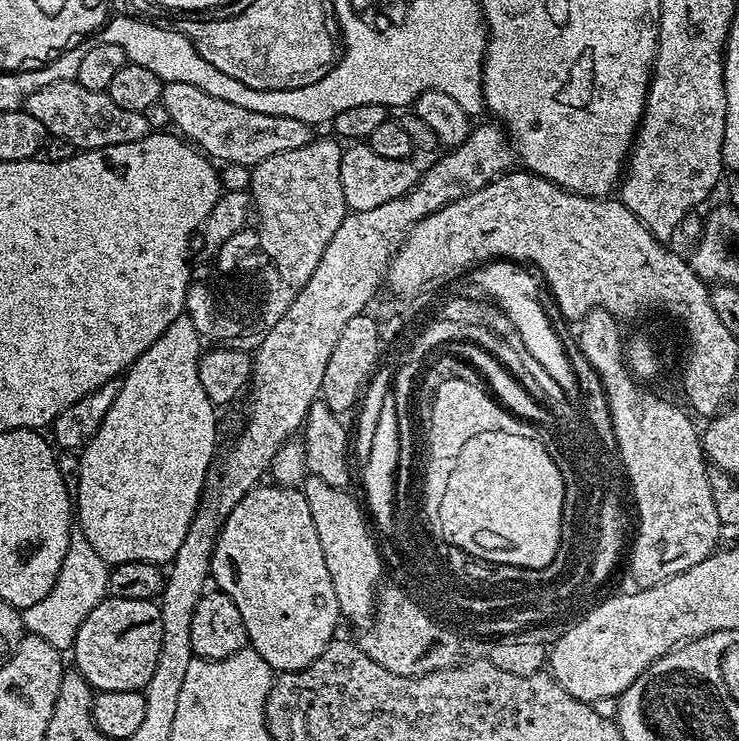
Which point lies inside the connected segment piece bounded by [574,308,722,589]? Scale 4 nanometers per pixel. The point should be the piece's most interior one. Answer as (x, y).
(662, 453)

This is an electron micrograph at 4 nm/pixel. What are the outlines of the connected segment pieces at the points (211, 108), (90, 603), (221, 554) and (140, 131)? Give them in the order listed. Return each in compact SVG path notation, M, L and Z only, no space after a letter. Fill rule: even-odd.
M190 82L165 83L160 100L170 113L171 127L205 156L225 165L255 166L271 155L306 147L314 139L311 124L298 122L296 118L278 118L274 114L254 114L254 110L245 110L243 106L234 106L234 102L214 98L206 94L206 90L190 86Z
M73 531L66 558L62 558L62 570L58 570L58 578L54 586L50 586L50 594L46 594L42 602L23 609L25 633L50 642L50 646L54 646L61 654L67 653L78 638L82 622L86 622L86 614L90 614L90 610L94 610L94 606L101 604L108 596L109 571L110 565L98 558L94 546L86 542L86 534Z
M264 482L250 489L242 498L242 502L238 502L238 506L230 510L226 522L220 527L212 555L211 579L215 587L225 592L234 602L234 606L238 606L238 614L242 614L242 626L246 626L250 647L258 654L262 654L262 658L266 658L268 665L277 673L297 672L310 666L310 662L314 662L314 658L318 658L322 650L326 650L326 646L332 643L337 635L336 623L341 623L342 620L338 594L334 594L334 582L330 582L330 570L326 570L326 558L322 558L322 542L318 542L318 530L314 530L314 517L310 515L310 506L306 502L303 491L286 488L275 482Z
M75 80L50 82L42 90L34 90L24 99L23 111L29 112L42 126L46 126L49 137L69 139L78 150L105 148L122 142L138 142L150 134L142 112L122 110L122 106L110 102L107 92L86 90L86 86Z

